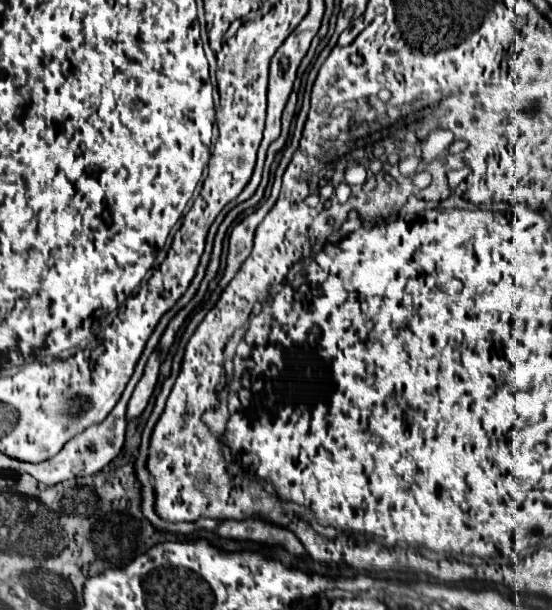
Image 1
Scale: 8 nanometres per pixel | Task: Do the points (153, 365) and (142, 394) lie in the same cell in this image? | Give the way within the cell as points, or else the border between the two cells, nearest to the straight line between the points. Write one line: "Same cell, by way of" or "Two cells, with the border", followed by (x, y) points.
Same cell, by way of (150, 380)

